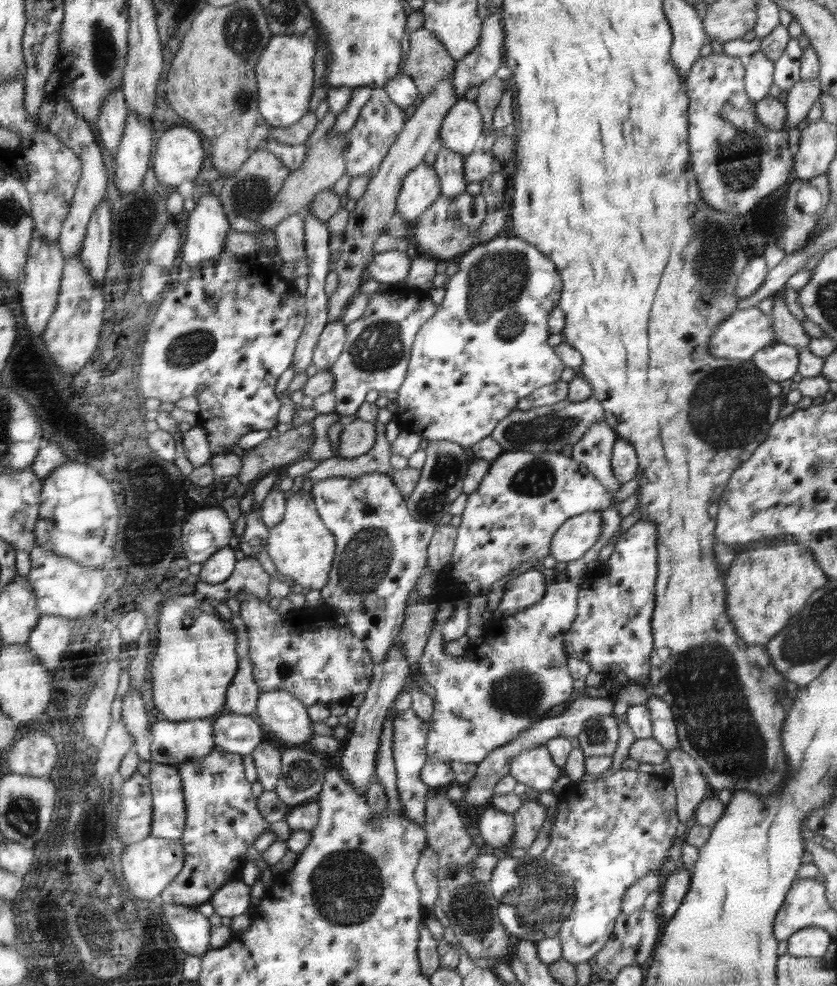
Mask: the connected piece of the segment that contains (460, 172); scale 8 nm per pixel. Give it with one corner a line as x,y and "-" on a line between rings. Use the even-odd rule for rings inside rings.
440,145
433,168
441,180
441,196
456,198
466,192
468,183
464,181
464,157

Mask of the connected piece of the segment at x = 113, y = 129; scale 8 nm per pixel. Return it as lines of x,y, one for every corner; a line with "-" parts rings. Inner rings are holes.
119,88
111,92
103,100
101,112
96,118
95,128
97,129
99,141
106,147
107,154
116,156
117,150
123,134
125,134
125,118
127,117
128,107
125,105
125,95

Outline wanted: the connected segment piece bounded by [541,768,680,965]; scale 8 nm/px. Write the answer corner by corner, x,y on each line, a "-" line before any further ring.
620,768
595,782
570,782
566,790
559,794
549,835
550,843
541,856
575,882
573,909
562,922
557,935
561,942
562,959
575,965
586,962
604,946
622,913
621,902
625,894
642,877
661,866
673,844
678,824
676,789
668,774

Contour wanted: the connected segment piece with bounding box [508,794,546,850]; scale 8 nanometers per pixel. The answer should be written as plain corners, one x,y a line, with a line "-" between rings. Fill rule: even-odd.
536,794
532,797
524,798
523,805
513,815
516,829
512,841
509,842
510,850
513,848
529,848
536,840
544,820
546,820
546,810
544,805
538,804

